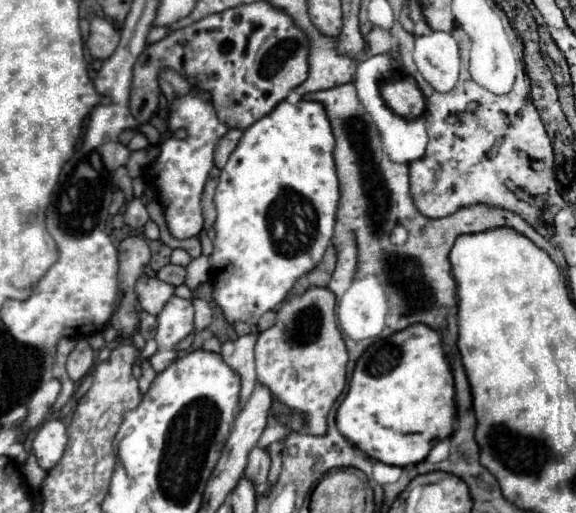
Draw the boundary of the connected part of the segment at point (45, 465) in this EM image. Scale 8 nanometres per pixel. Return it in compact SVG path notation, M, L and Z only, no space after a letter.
M50 419L44 421L36 433L34 433L34 441L32 441L32 451L38 459L38 465L42 469L52 469L66 447L66 425L60 419Z

